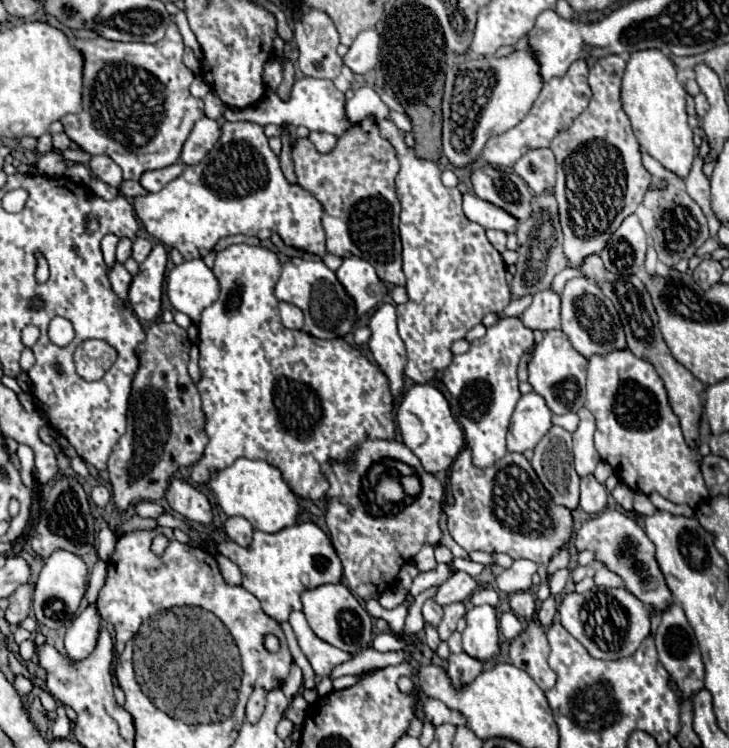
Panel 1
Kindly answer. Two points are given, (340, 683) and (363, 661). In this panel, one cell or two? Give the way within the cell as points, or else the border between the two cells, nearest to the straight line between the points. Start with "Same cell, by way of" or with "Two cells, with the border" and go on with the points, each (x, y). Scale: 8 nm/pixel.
Two cells, with the border (333, 680), (346, 675), (358, 675), (366, 671), (372, 671)

